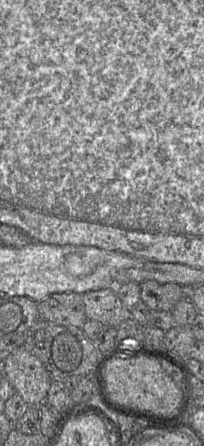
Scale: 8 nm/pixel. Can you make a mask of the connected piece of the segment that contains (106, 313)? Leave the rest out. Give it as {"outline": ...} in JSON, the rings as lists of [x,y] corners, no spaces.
{"outline":[[[116,288],[94,290],[82,294],[88,320],[95,320],[104,327],[117,328],[129,318],[129,310],[121,303]]]}

